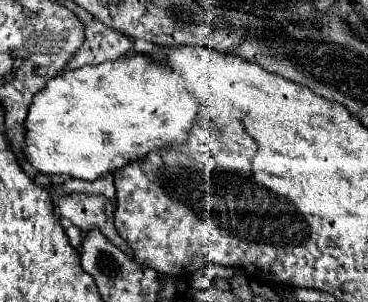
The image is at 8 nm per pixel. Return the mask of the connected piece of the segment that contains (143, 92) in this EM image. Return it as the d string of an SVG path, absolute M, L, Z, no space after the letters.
M129 51L115 61L103 61L99 65L83 65L73 71L63 71L47 81L45 89L35 95L33 105L25 121L27 127L27 161L47 175L71 175L75 179L93 181L105 173L113 173L127 163L143 159L149 151L171 147L189 137L191 127L199 117L199 105L195 97L185 89L179 73L171 71L165 63L151 59L149 55Z

